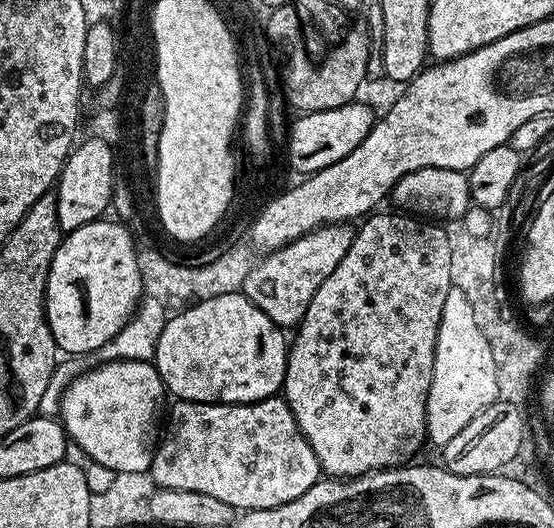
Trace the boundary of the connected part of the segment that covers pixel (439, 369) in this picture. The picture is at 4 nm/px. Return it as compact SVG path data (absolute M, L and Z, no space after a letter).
M452 286L446 298L438 325L438 337L434 353L433 381L430 382L429 397L426 401L426 425L428 442L442 447L461 433L477 413L498 402L499 395L493 347L486 339L485 331L476 323L475 307L457 287Z

